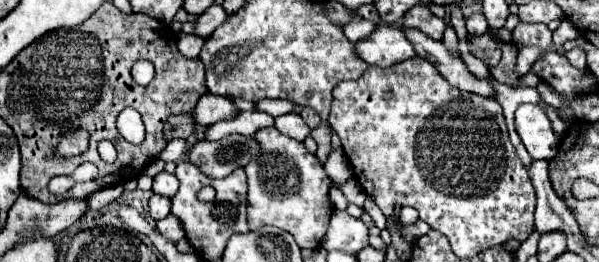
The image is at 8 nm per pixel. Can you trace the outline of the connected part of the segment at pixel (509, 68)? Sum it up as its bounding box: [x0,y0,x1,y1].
[488,29,519,86]

